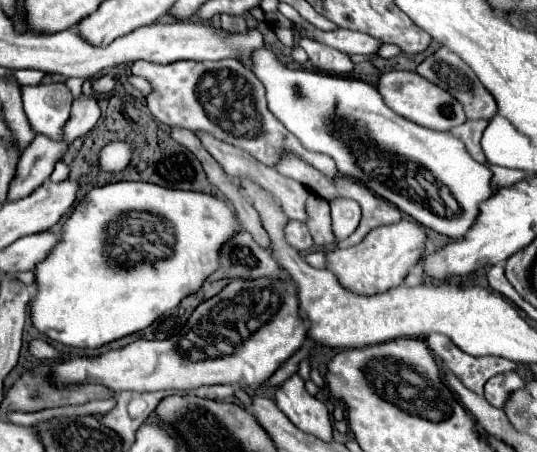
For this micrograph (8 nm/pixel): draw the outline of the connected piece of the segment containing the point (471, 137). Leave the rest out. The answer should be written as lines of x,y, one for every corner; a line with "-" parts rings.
468,120
460,126
456,126
454,130
450,130
450,134
454,134
456,138
460,138
468,150
468,154
472,158
476,158
478,162
486,162
482,148
480,148
480,138
484,132
484,126
488,126
486,120

